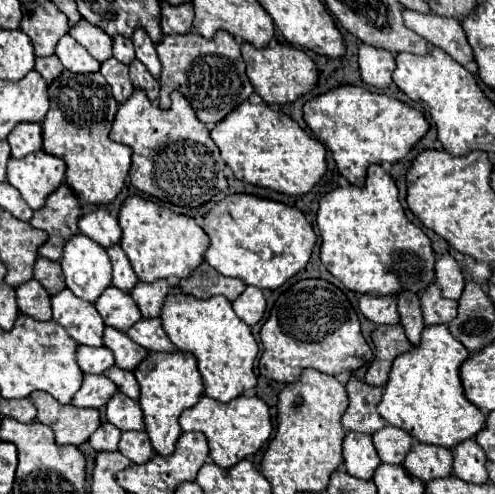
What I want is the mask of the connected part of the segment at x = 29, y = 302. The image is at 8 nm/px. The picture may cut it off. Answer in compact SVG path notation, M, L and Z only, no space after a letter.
M28 280L20 288L16 288L18 308L22 314L34 320L52 320L50 310L50 294L42 288L38 280Z

